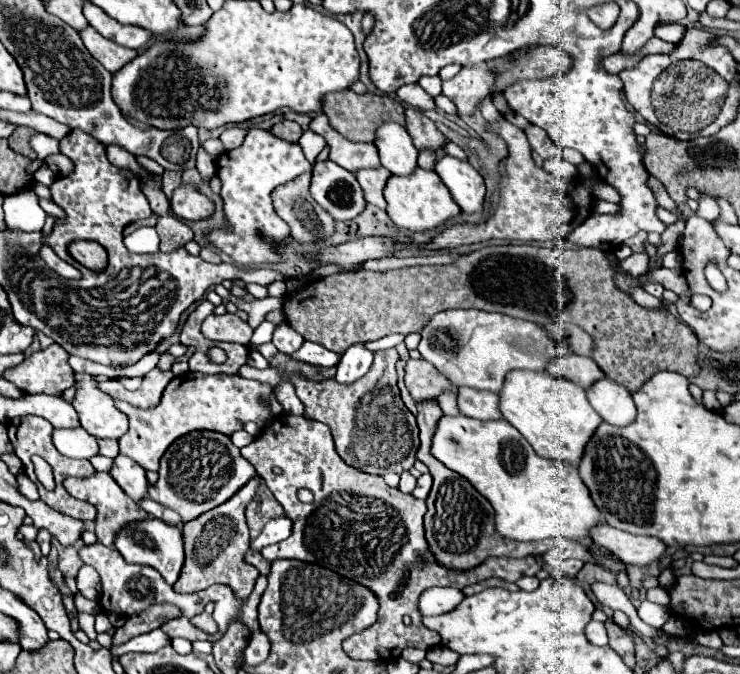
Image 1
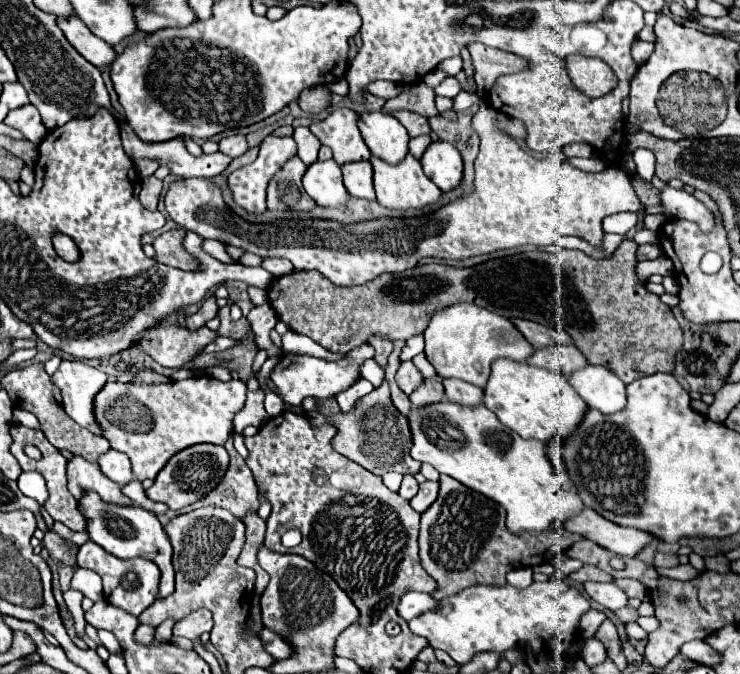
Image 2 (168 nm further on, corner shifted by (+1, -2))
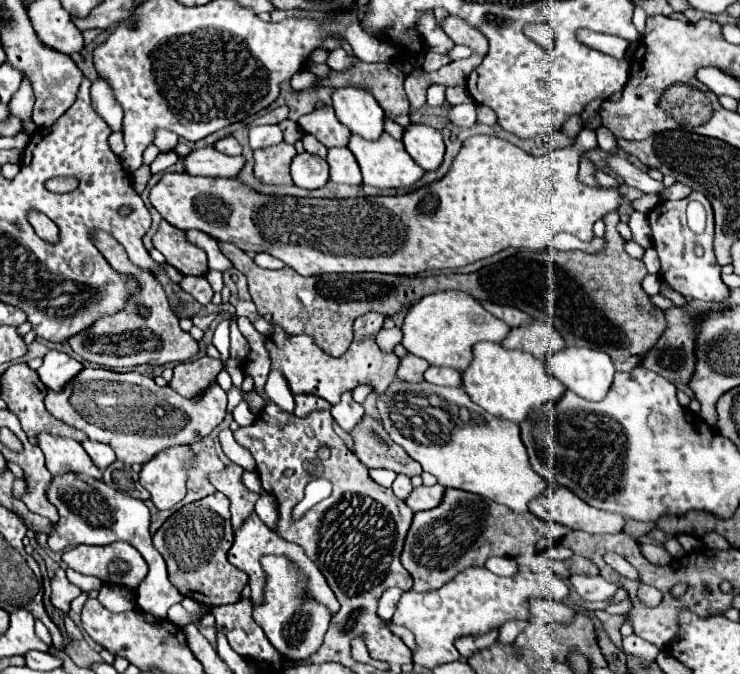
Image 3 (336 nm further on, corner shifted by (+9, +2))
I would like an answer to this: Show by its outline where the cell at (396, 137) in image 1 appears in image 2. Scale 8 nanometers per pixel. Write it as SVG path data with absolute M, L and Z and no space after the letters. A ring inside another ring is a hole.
M365 112L359 116L359 128L373 156L387 164L399 164L409 154L409 134L391 114Z

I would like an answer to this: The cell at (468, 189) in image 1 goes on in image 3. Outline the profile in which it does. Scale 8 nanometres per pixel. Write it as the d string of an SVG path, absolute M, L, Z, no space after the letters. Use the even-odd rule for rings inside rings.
M409 124L403 130L403 146L407 154L423 168L435 170L443 162L445 144L441 134L425 124Z

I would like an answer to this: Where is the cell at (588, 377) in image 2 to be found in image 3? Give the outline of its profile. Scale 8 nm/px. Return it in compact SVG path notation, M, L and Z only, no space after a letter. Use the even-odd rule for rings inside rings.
M565 346L563 350L555 350L551 352L551 356L547 358L547 368L549 372L567 388L573 390L575 394L579 394L581 398L587 400L603 400L603 396L609 392L611 384L613 384L613 362L611 358L601 352L601 350L593 350L593 348L577 348L577 346Z

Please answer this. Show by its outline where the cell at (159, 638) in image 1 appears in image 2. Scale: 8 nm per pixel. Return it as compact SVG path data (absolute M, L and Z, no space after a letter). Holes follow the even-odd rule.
M167 620L165 624L161 624L155 630L155 644L163 644L163 640L171 640L171 628L173 628L173 620Z

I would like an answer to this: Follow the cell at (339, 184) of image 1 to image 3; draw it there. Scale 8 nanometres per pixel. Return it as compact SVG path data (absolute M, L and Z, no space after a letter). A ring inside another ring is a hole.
M303 152L303 154L297 154L291 162L291 178L299 188L315 190L327 184L329 166L325 164L325 158Z

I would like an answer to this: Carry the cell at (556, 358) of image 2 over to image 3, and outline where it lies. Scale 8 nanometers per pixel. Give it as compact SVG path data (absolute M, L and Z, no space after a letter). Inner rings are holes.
M531 320L525 326L511 328L501 344L505 348L529 352L539 360L545 360L545 356L549 356L551 350L561 350L565 346L563 338L541 320Z

